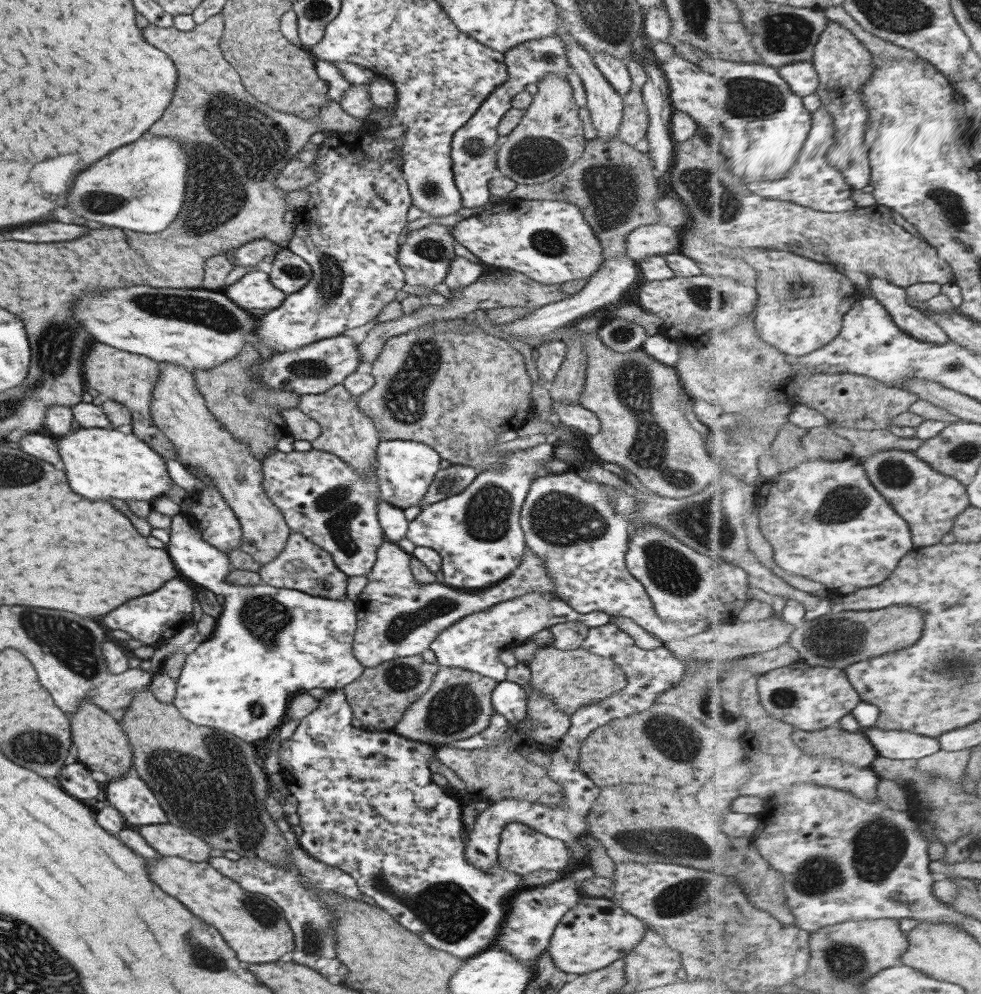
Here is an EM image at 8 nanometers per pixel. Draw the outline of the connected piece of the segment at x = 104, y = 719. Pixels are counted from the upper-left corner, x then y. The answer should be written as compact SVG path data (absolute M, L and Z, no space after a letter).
M91 700L82 701L70 718L72 740L78 746L78 761L103 779L119 779L134 770L132 749L127 736L121 729L117 715L114 715Z

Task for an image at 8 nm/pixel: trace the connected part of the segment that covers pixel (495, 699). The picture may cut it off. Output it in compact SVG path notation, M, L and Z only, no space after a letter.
M497 681L491 694L493 710L513 723L527 716L528 694L519 684Z

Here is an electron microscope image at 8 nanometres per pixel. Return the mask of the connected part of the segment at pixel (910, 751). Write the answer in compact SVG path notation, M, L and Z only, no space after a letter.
M878 727L865 728L864 733L883 758L892 760L920 759L942 750L939 738L912 733L909 730L883 730Z

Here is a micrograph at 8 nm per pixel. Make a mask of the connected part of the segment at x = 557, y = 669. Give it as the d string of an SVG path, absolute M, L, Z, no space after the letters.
M550 646L540 647L534 658L527 663L531 670L529 686L535 692L549 696L557 709L570 716L581 706L596 704L627 684L625 672L618 663L578 647L574 650L562 650Z

